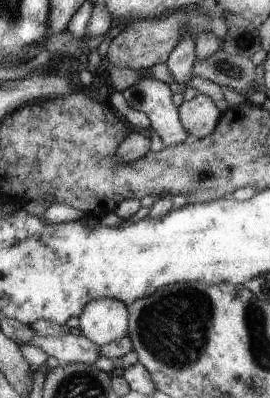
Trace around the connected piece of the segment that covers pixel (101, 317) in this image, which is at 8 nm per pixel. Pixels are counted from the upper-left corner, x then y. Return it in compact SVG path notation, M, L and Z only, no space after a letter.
M99 298L87 304L79 327L82 335L101 347L130 333L130 312L120 299Z

